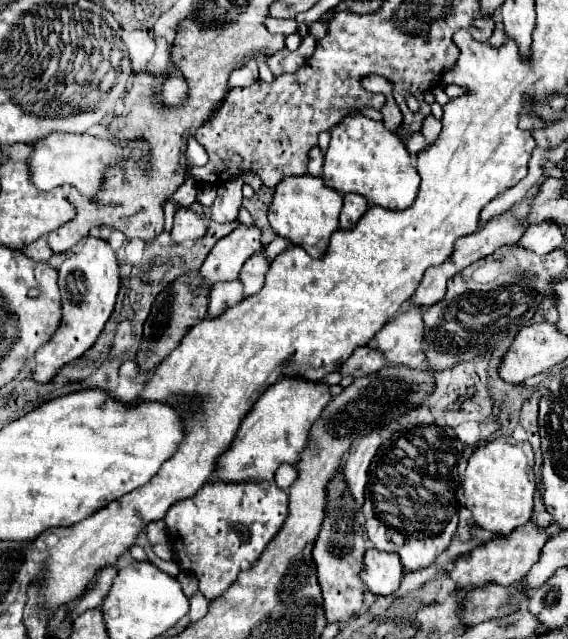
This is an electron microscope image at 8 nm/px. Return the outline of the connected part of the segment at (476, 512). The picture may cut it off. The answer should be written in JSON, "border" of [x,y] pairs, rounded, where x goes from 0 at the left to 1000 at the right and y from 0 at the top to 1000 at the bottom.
{"border":[[[901,682],[870,685],[838,701],[817,739],[820,795],[827,795],[835,820],[866,836],[898,836],[908,823],[926,820],[937,804],[940,707],[930,692],[908,692]]]}

